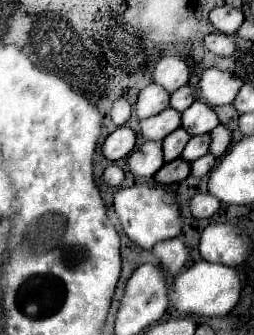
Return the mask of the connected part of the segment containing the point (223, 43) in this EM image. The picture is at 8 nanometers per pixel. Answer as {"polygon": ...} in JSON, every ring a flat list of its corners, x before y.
{"polygon":[[211,33,203,39,205,47,215,53,215,55,221,55,221,57,229,57,233,51,235,51,235,41,227,35,221,35,221,33]]}

